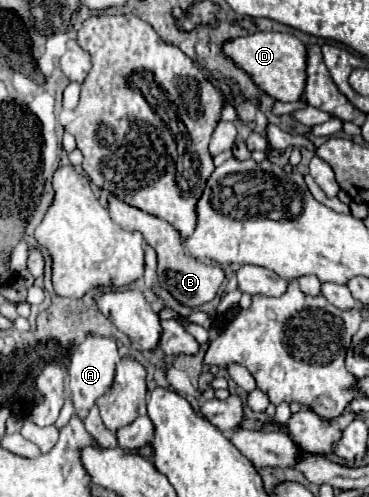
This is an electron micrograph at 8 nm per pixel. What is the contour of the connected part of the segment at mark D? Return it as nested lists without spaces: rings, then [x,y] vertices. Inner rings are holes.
[[[254,32],[248,36],[230,38],[222,44],[222,54],[240,66],[264,94],[278,102],[296,102],[304,92],[306,46],[292,34]]]

